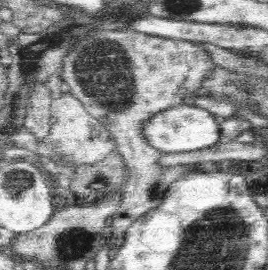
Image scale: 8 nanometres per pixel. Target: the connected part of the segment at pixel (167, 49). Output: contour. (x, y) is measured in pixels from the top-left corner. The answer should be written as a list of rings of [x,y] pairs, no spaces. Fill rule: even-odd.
[[[91,30],[81,33],[73,42],[71,52],[62,60],[62,73],[60,76],[69,86],[71,93],[77,100],[84,104],[87,112],[96,118],[111,134],[116,142],[116,151],[127,168],[129,179],[121,186],[121,204],[111,220],[111,251],[118,250],[123,245],[125,232],[131,224],[139,220],[150,210],[161,204],[168,186],[181,176],[195,170],[195,166],[169,166],[162,168],[158,160],[163,155],[156,148],[147,144],[143,138],[142,130],[144,122],[153,114],[163,112],[177,104],[183,104],[183,98],[194,92],[201,85],[206,84],[208,72],[215,66],[213,59],[207,51],[201,49],[198,44],[188,40],[177,40],[151,36],[141,32],[125,30]]]

